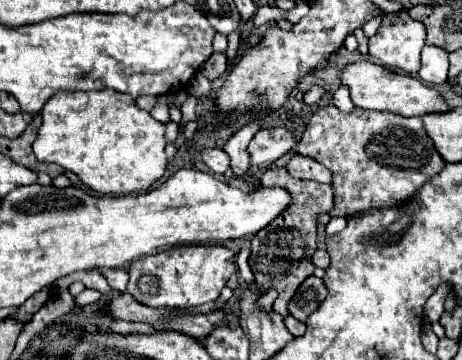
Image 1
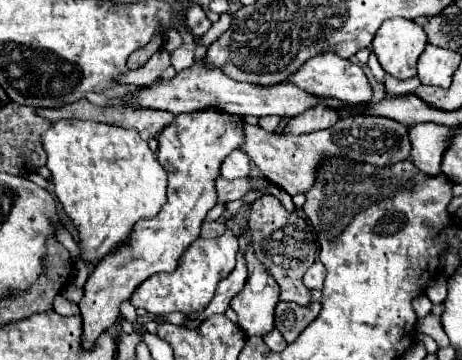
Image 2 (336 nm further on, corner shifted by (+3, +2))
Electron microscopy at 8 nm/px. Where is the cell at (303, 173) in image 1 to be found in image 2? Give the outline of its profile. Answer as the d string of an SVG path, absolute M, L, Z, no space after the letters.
M222 176L216 178L216 194L220 204L228 204L232 200L240 200L246 192L266 186L264 178L238 178L238 180L224 180Z

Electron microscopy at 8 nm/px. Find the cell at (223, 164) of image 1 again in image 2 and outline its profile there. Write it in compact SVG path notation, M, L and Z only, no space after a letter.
M242 150L230 152L230 156L226 156L226 160L220 166L220 176L224 176L226 180L248 178L250 176L250 158Z

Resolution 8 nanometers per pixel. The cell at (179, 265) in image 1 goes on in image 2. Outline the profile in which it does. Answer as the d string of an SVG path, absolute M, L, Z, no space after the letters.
M226 230L218 238L198 238L192 242L192 246L182 254L178 268L170 274L154 274L148 280L144 280L136 292L130 298L130 304L134 308L144 308L148 314L162 316L168 312L198 312L208 306L212 300L216 286L222 278L226 278L234 264L236 264L236 254L238 254L238 238L234 236L232 230Z

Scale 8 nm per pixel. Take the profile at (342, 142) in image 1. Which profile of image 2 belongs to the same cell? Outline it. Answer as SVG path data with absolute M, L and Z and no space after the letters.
M344 116L328 130L318 130L304 136L284 136L278 132L266 132L260 126L244 124L244 150L252 162L260 168L264 178L272 184L284 188L290 196L304 194L316 176L316 168L324 158L330 156L344 156L356 162L368 162L372 166L388 166L410 156L410 140L408 128L396 120L382 118L382 116Z

